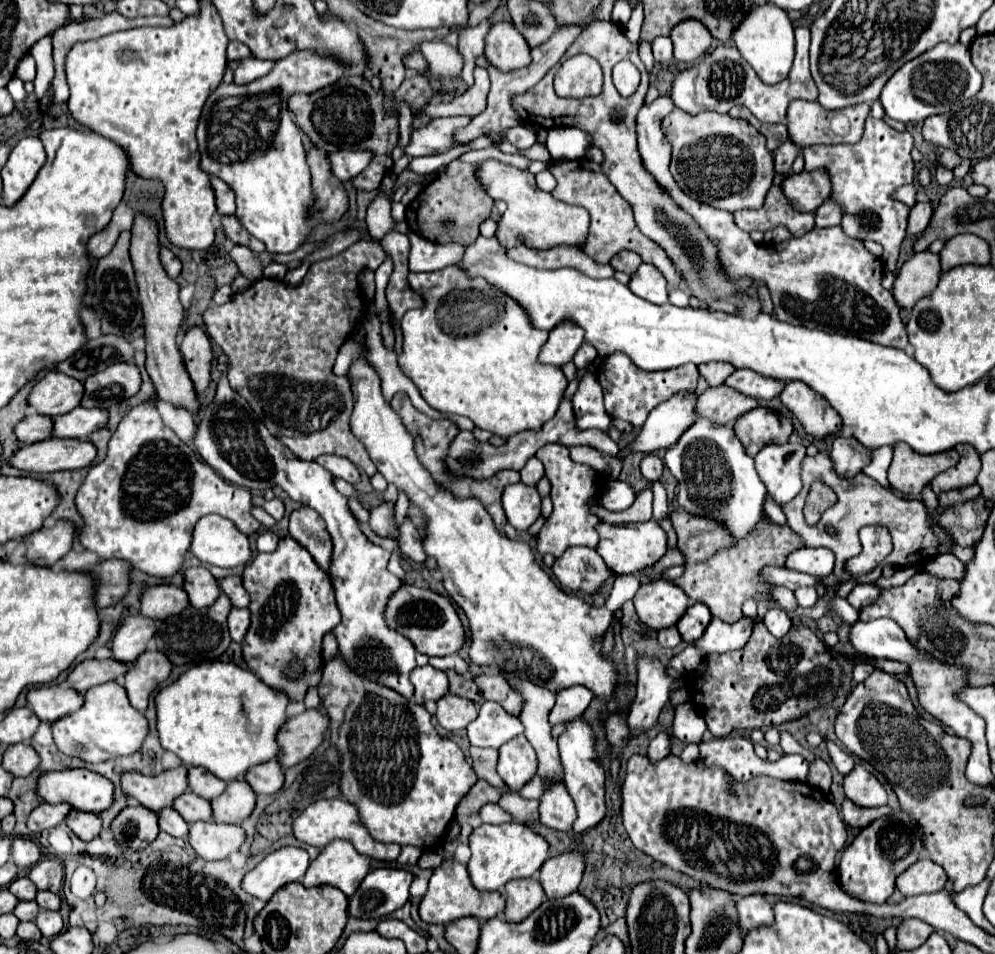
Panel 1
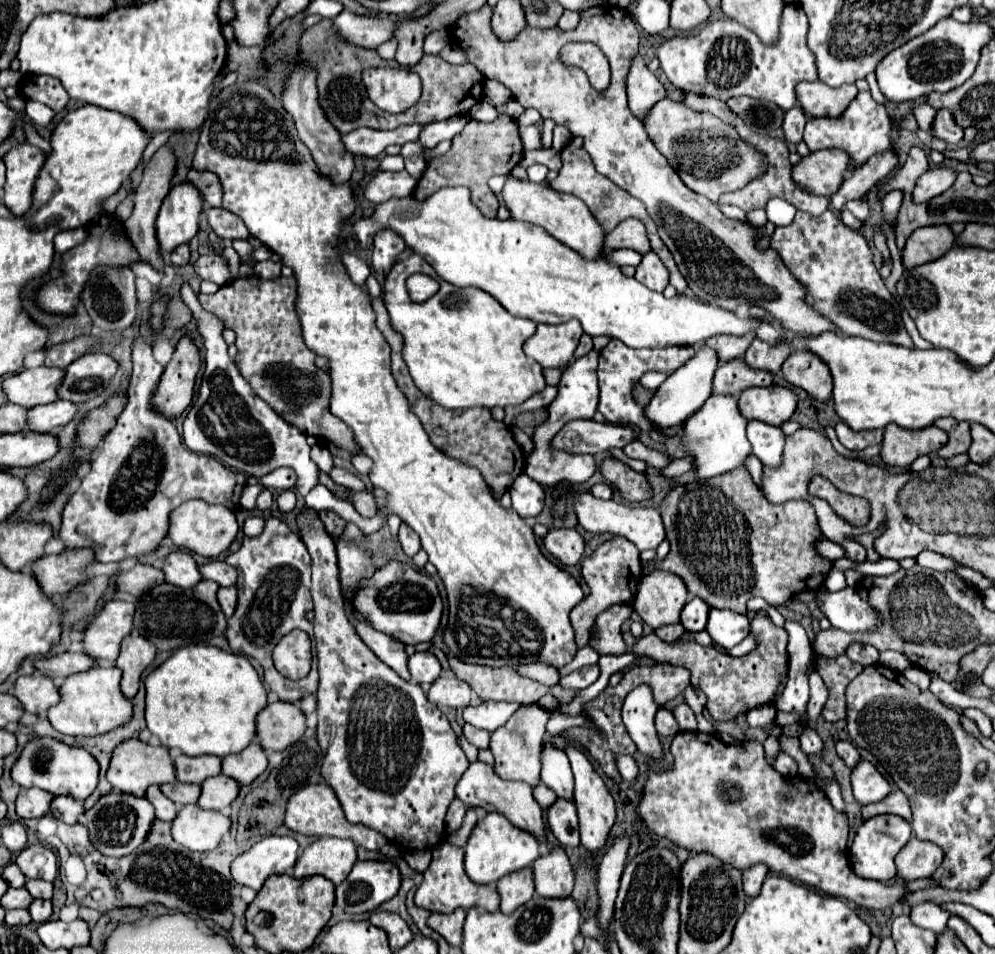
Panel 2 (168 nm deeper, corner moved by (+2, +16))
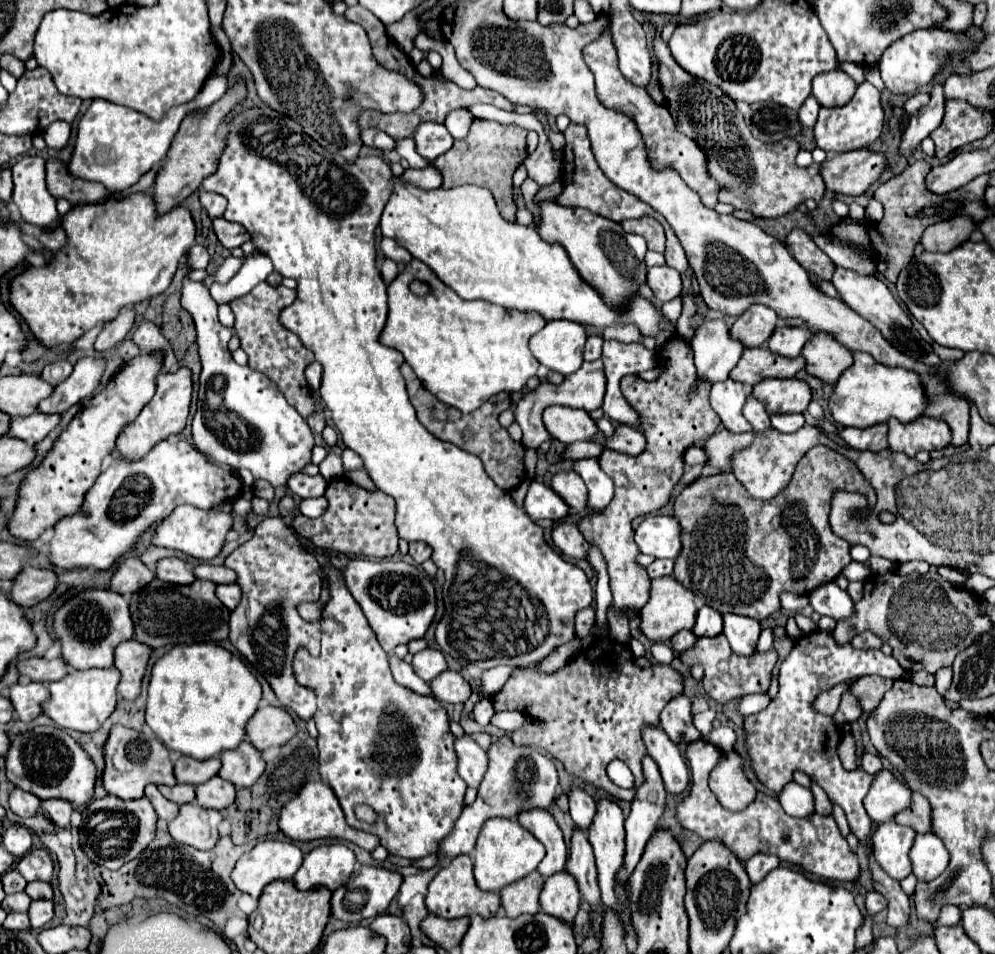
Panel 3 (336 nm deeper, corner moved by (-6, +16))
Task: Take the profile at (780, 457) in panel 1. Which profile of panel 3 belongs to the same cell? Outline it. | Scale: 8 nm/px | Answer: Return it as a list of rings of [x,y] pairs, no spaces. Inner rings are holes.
[[[752,394],[748,396],[744,408],[742,408],[742,414],[744,418],[752,424],[754,432],[762,432],[766,428],[770,428],[770,416],[766,414],[766,408],[760,400],[756,400]]]

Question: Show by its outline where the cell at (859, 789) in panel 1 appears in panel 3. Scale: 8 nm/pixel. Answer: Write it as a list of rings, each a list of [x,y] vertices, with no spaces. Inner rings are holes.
[[[882,770],[874,776],[870,792],[864,798],[866,812],[876,824],[892,820],[898,812],[906,810],[910,802],[912,790],[888,770]]]

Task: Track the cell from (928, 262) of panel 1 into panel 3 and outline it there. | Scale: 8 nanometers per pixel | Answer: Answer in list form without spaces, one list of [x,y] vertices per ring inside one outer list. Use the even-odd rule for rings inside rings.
[[[954,216],[950,220],[932,224],[922,236],[922,246],[926,252],[950,252],[960,242],[966,242],[978,224],[968,216]]]

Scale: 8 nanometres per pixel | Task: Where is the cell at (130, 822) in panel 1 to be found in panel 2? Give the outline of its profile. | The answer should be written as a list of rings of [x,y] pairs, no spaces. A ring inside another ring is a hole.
[[[110,792],[102,796],[88,812],[86,826],[90,830],[90,840],[106,856],[126,856],[134,852],[146,838],[152,822],[156,820],[154,808],[144,796],[132,796],[126,792]]]

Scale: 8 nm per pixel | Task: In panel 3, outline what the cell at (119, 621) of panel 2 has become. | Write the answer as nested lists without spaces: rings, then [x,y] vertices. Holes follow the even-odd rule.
[[[88,588],[68,598],[54,612],[52,628],[60,642],[64,662],[76,670],[110,668],[114,664],[114,648],[120,642],[130,640],[134,634],[134,624],[124,596],[102,588]]]

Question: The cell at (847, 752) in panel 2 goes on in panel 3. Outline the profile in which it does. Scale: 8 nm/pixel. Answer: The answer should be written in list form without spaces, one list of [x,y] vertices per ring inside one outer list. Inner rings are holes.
[[[864,754],[864,758],[862,758],[862,770],[866,770],[868,774],[878,774],[880,770],[882,770],[882,762],[880,762],[880,758],[876,756],[876,754]]]

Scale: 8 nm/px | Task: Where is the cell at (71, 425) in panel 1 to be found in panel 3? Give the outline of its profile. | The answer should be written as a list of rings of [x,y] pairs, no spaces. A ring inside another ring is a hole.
[[[34,412],[32,416],[16,416],[10,420],[10,432],[12,438],[22,438],[28,444],[36,444],[48,436],[48,432],[60,422],[60,416],[56,414],[42,414]]]

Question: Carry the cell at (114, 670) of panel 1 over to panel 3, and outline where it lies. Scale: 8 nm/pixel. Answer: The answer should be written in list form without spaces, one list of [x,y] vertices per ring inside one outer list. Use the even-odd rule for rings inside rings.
[[[28,658],[28,660],[20,660],[16,664],[18,674],[26,676],[32,682],[54,682],[60,680],[68,674],[68,666],[62,658],[56,660],[44,660],[44,658]]]

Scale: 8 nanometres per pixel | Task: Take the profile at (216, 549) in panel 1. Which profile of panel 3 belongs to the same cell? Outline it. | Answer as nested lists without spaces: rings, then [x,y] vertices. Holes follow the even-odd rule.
[[[178,506],[164,522],[156,526],[154,532],[154,546],[160,548],[172,548],[182,554],[188,554],[198,560],[212,560],[218,556],[218,552],[224,546],[226,532],[232,528],[230,514],[220,514],[214,510],[198,510],[194,506]]]

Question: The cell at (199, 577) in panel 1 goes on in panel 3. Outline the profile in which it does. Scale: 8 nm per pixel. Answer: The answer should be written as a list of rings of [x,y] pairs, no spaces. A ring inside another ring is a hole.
[[[164,558],[156,564],[154,570],[156,578],[170,582],[170,584],[192,584],[196,578],[192,574],[192,568],[180,560],[180,558]]]

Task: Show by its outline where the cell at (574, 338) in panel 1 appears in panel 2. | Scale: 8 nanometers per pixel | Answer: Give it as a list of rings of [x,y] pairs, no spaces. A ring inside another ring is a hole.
[[[578,320],[560,326],[540,324],[536,334],[530,336],[524,344],[526,356],[534,358],[542,368],[560,368],[570,362],[578,340],[582,336],[582,328]]]

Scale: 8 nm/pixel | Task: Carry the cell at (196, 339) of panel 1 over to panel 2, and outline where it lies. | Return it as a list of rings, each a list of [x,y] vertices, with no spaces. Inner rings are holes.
[[[184,334],[176,344],[176,352],[166,366],[152,404],[162,414],[182,414],[194,396],[196,374],[200,370],[200,352],[190,334]]]

